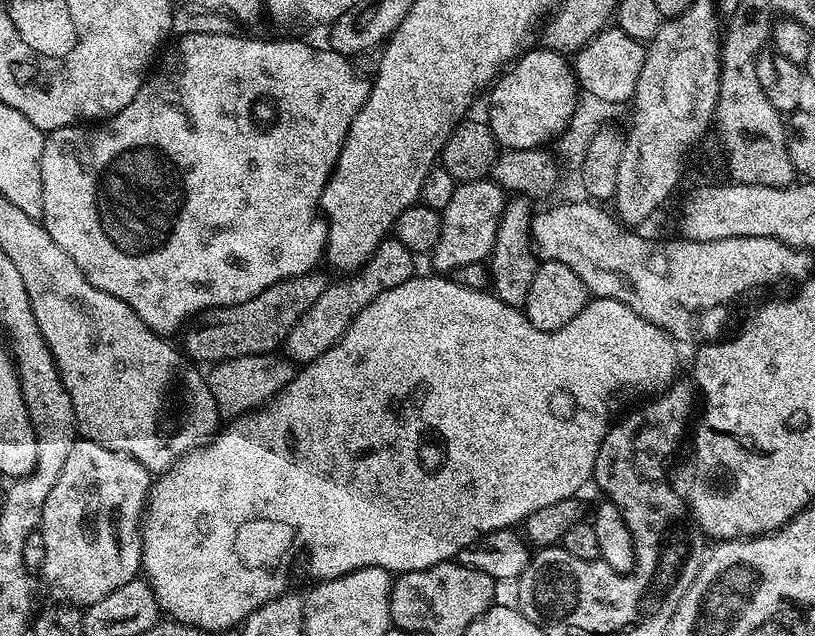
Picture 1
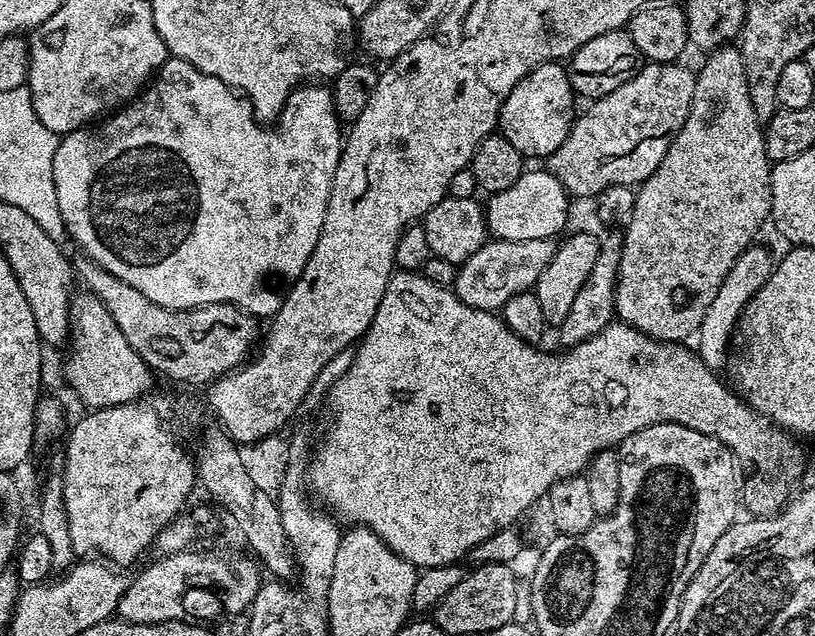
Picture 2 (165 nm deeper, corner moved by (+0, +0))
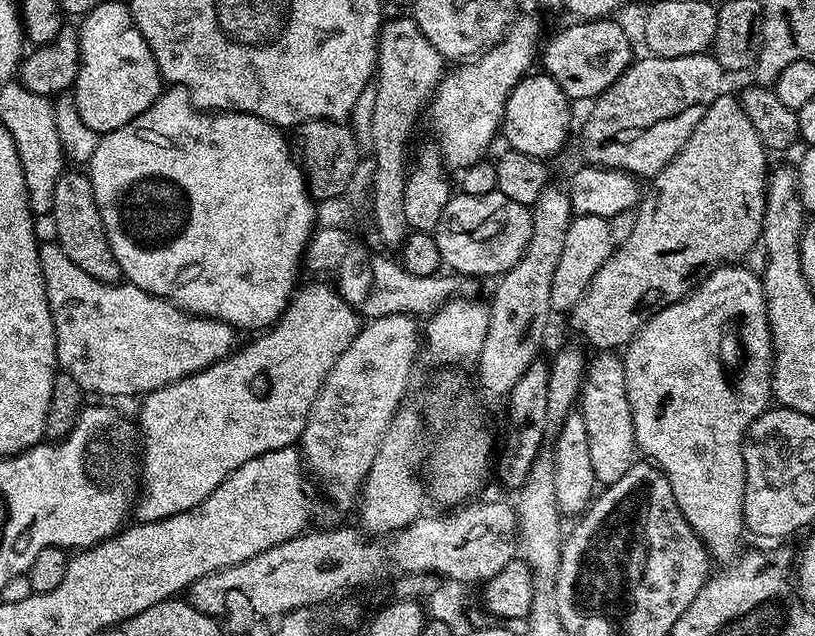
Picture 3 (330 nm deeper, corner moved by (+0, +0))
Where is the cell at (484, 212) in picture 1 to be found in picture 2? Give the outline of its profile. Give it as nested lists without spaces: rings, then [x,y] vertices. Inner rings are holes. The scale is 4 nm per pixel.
[[[525,170],[510,186],[510,190],[491,193],[483,205],[484,221],[488,224],[488,231],[495,239],[522,242],[530,238],[550,240],[559,237],[568,224],[568,191],[554,178],[554,174],[547,170],[532,172]]]

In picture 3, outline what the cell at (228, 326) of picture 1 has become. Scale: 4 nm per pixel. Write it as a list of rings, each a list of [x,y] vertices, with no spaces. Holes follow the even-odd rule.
[[[66,170],[58,178],[58,186],[54,186],[54,202],[50,220],[56,223],[55,243],[74,262],[74,266],[86,270],[90,278],[98,278],[107,284],[117,283],[122,273],[118,262],[112,256],[110,242],[106,238],[106,230],[102,226],[100,207],[94,202],[94,190],[87,175],[80,170]]]

